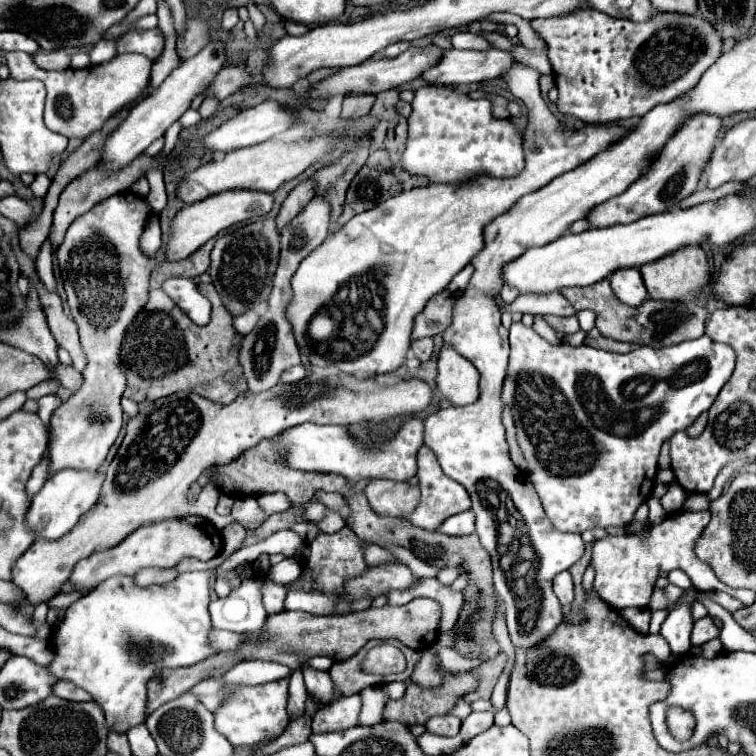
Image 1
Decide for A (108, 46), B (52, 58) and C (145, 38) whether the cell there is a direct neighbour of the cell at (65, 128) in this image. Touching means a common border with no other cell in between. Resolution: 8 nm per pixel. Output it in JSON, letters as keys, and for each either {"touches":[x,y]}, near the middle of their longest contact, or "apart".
{"A":{"touches":[105,60]},"B":{"touches":[47,70]},"C":{"touches":[137,53]}}

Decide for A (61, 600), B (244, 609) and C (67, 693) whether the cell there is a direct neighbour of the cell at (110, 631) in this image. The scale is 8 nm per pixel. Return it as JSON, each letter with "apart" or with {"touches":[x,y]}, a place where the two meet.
{"A":{"touches":[74,602]},"B":{"touches":[209,613]},"C":{"touches":[83,689]}}

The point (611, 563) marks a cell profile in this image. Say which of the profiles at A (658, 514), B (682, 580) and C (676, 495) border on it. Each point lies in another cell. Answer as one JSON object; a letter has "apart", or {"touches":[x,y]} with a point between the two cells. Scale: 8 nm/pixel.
{"A":{"touches":[661,522]},"B":{"touches":[684,572]},"C":{"touches":[675,512]}}

